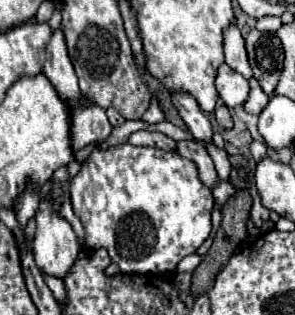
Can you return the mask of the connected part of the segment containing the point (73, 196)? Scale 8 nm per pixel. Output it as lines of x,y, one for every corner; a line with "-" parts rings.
128,142
100,148
96,146
80,168
78,176
70,182
70,200
74,214
84,226
86,248
106,248
110,260
128,274
146,272
172,272
178,262
194,254
212,230
212,208
214,196
198,176
198,166
180,156
176,150
166,152
156,146
132,146

